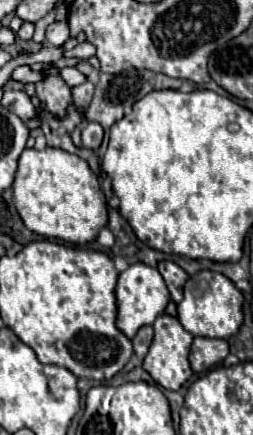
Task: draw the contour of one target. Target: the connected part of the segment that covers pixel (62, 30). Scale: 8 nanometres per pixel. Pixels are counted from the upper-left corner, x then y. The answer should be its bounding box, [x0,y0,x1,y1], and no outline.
[46,21,70,47]

